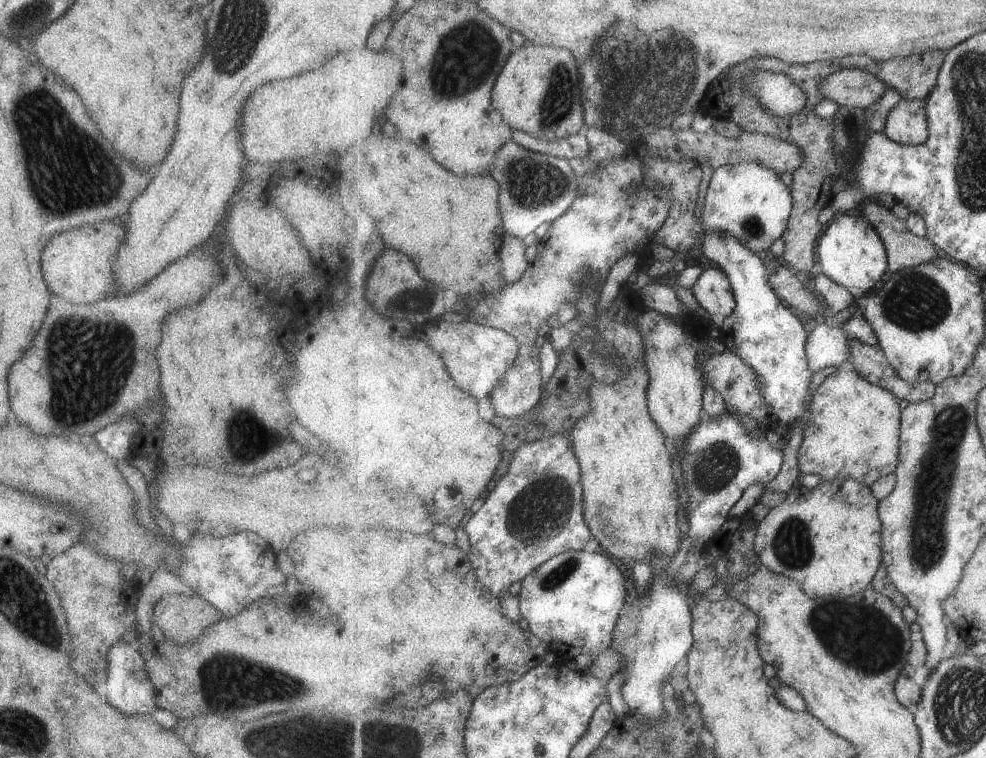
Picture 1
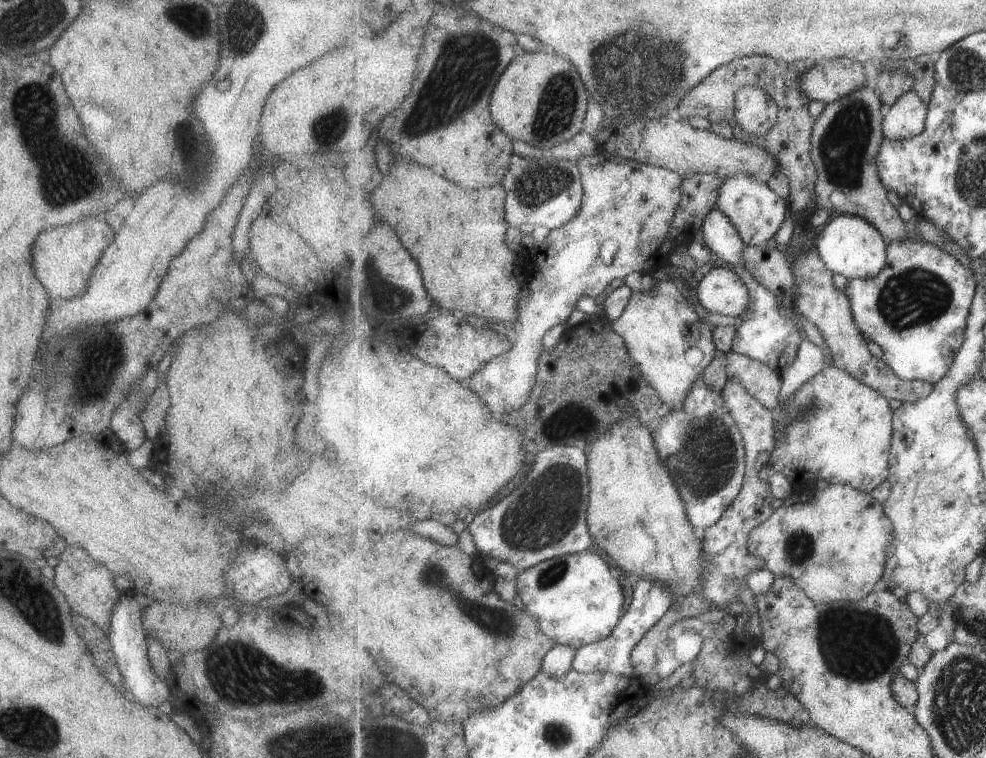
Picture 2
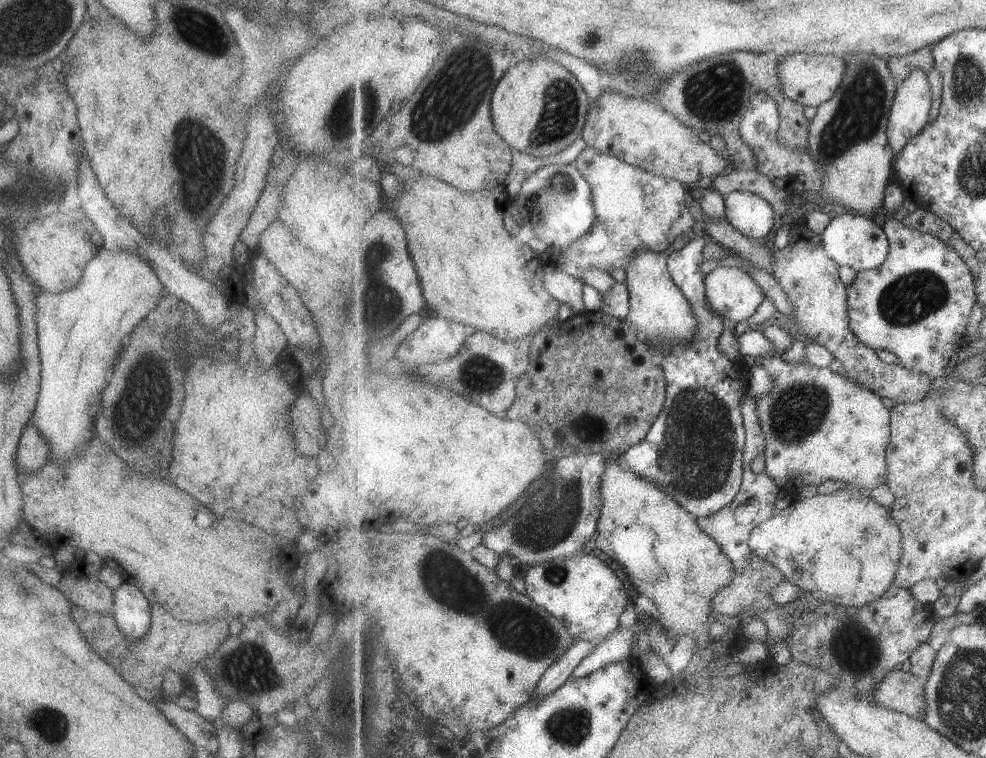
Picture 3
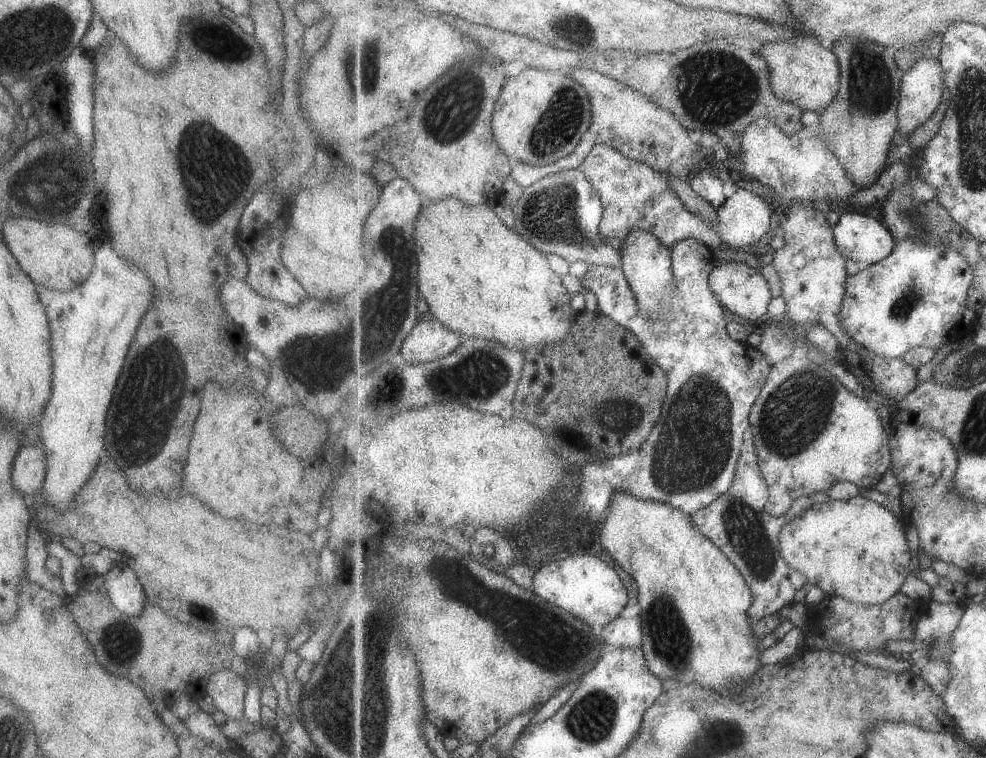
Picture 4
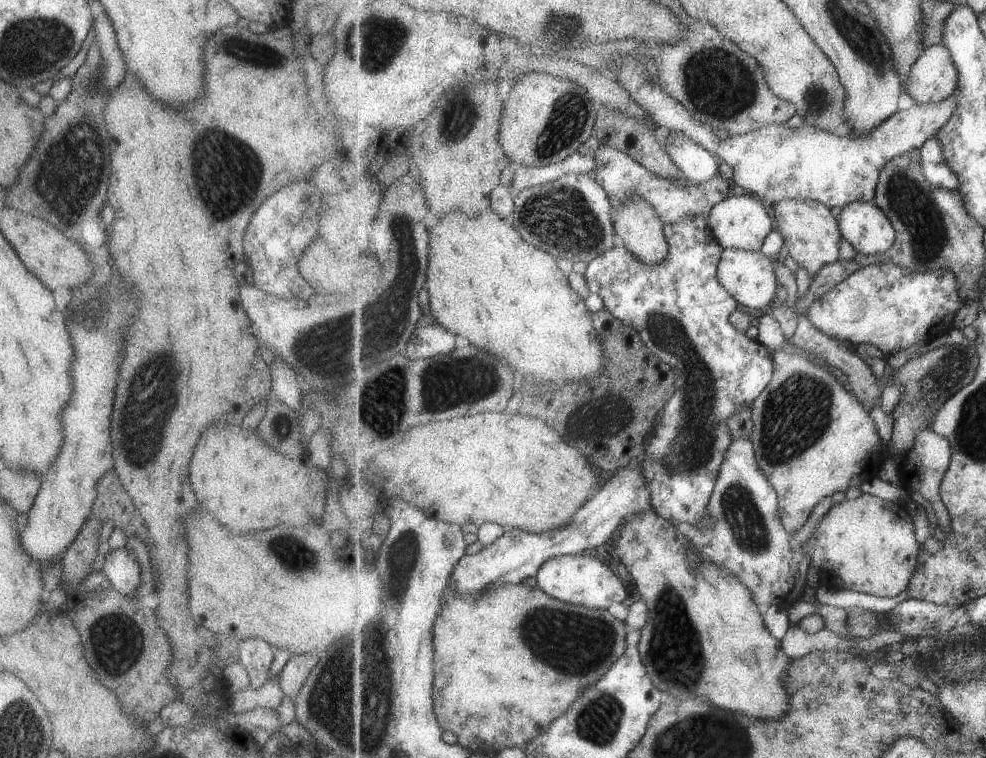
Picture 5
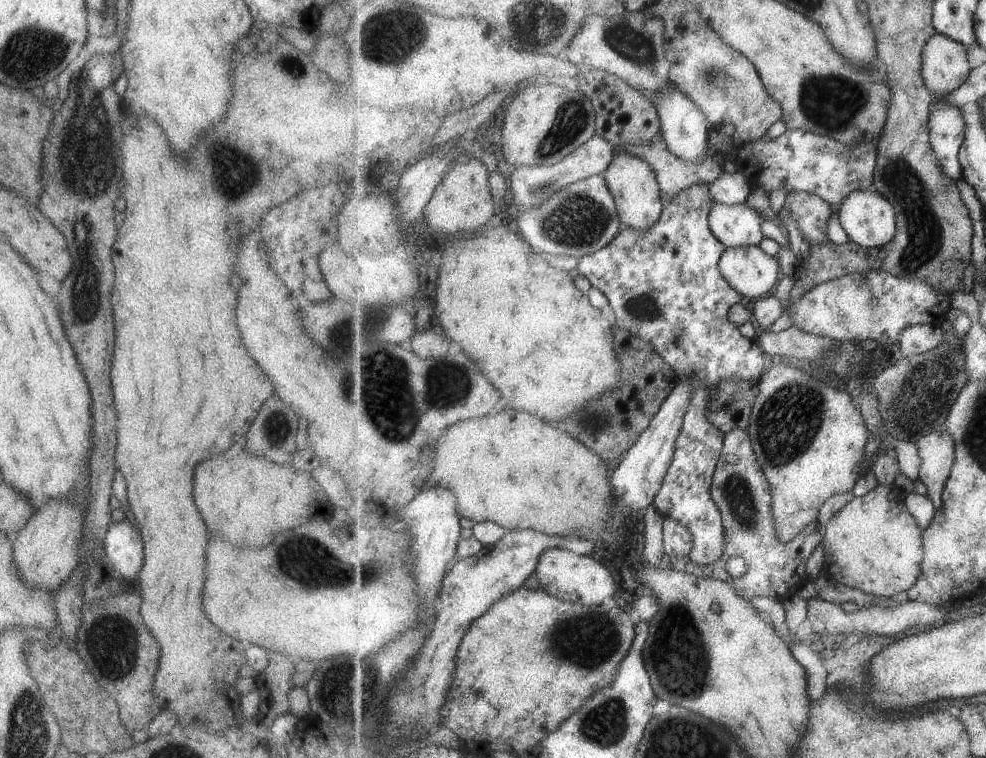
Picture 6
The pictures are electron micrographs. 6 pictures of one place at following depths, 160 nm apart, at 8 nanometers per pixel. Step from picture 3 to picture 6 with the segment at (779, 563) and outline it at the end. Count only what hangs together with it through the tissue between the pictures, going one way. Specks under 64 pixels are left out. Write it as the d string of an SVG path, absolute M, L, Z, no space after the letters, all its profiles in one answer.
M878 484L874 489L870 490L862 497L853 497L844 507L841 507L838 511L834 512L823 530L824 560L821 572L833 581L839 582L839 584L844 584L850 586L851 588L857 588L864 593L874 594L879 597L886 597L887 599L890 596L895 596L897 592L907 592L918 581L919 575L922 573L922 562L926 552L924 549L924 531L917 522L916 516L913 516L913 513L908 509L906 497L907 495L903 491L895 488L894 486L888 487Z

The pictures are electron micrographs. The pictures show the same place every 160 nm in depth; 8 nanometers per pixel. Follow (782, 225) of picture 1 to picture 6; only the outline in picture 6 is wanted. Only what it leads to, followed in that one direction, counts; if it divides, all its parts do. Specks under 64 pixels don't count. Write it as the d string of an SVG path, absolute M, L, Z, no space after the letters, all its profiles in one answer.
M732 201L715 203L710 212L710 227L713 234L727 248L759 246L765 236L761 224L764 216L745 203Z

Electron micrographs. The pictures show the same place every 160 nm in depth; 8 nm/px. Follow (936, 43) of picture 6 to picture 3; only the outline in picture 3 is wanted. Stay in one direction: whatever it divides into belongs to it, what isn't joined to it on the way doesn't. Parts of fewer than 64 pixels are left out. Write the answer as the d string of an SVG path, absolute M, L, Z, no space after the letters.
M914 70L898 85L890 112L888 135L895 153L930 122L933 93L927 71Z

